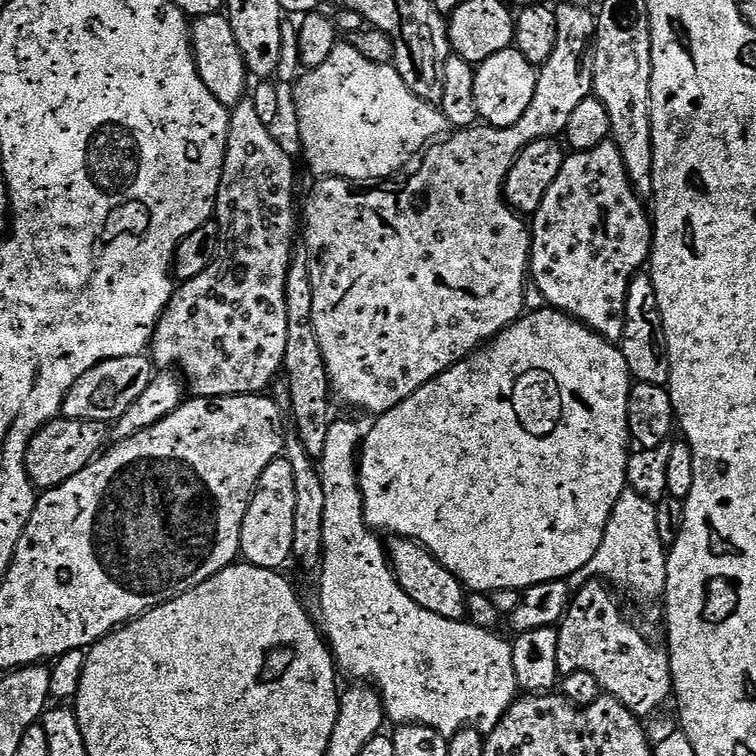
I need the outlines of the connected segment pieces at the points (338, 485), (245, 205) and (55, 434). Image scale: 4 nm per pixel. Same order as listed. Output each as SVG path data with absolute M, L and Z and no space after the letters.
M333 419L330 425L330 434L326 434L326 450L322 450L322 458L318 462L320 477L322 478L322 491L326 494L326 518L322 518L322 542L324 543L324 554L322 563L319 565L320 572L320 616L318 615L318 624L322 629L322 635L329 648L332 649L332 659L336 661L337 669L348 676L353 676L353 681L367 682L379 692L384 702L384 714L393 725L402 724L421 724L430 726L438 730L443 736L451 738L456 732L461 732L463 728L474 726L481 734L487 734L498 726L498 722L506 714L506 710L511 706L512 701L517 699L518 689L516 679L514 678L514 654L512 645L506 639L495 636L495 631L479 628L476 624L469 622L467 619L447 620L440 617L438 613L431 613L430 610L424 609L402 590L402 586L396 580L396 574L392 571L389 563L388 553L381 537L373 529L368 527L364 517L364 499L360 489L360 469L358 467L358 457L362 447L362 428L352 420Z
M251 98L241 100L231 109L228 149L214 213L214 222L222 233L222 247L198 278L183 281L173 291L152 335L150 356L155 367L178 370L193 397L255 396L281 375L284 366L286 338L290 335L290 318L286 312L288 271L294 259L292 247L298 244L296 168L272 133L273 129L258 118Z
M54 419L38 429L28 444L24 455L26 474L37 489L47 490L58 486L62 482L66 482L66 478L74 478L74 474L78 474L78 470L82 470L101 455L109 440L108 424L99 424L93 420Z

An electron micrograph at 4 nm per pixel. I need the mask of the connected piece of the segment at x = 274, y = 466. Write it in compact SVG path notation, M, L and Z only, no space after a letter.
M283 458L270 462L270 466L262 470L262 478L256 484L242 522L240 556L247 563L280 570L287 560L293 559L294 505L294 470L290 470L290 462Z

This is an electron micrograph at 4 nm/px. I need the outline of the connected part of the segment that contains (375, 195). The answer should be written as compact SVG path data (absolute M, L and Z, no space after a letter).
M580 4L555 5L558 18L558 42L554 42L554 54L545 64L539 65L536 78L536 89L530 106L526 106L526 114L514 122L512 128L494 128L491 126L473 126L453 131L452 137L445 144L436 142L423 153L422 159L415 165L416 173L399 188L396 182L361 182L347 180L341 176L329 176L315 181L316 189L308 200L308 209L302 212L302 244L308 247L308 273L312 279L312 325L318 338L318 346L322 346L322 358L326 362L328 377L332 383L332 395L337 401L349 404L352 408L361 408L364 412L379 414L394 410L410 394L417 392L426 382L430 382L438 374L447 372L450 366L464 362L472 351L494 339L504 328L509 328L515 320L525 315L524 283L530 280L530 261L532 258L532 234L522 221L521 213L517 212L504 198L506 174L510 174L510 166L518 158L518 154L530 142L556 138L568 127L574 109L587 96L593 95L592 71L594 70L594 54L596 53L596 18L597 13Z

